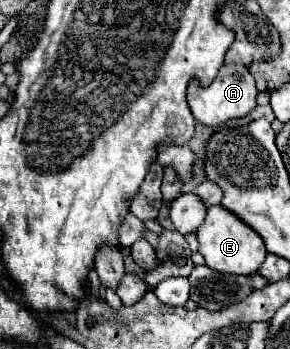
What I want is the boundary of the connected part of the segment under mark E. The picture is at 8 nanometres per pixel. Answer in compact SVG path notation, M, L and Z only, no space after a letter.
M211 206L207 210L205 222L197 230L197 240L199 240L199 252L205 258L205 264L219 272L253 274L259 270L259 266L263 264L267 256L263 238L255 230L251 230L251 226L247 226L241 218L237 218L223 206Z

